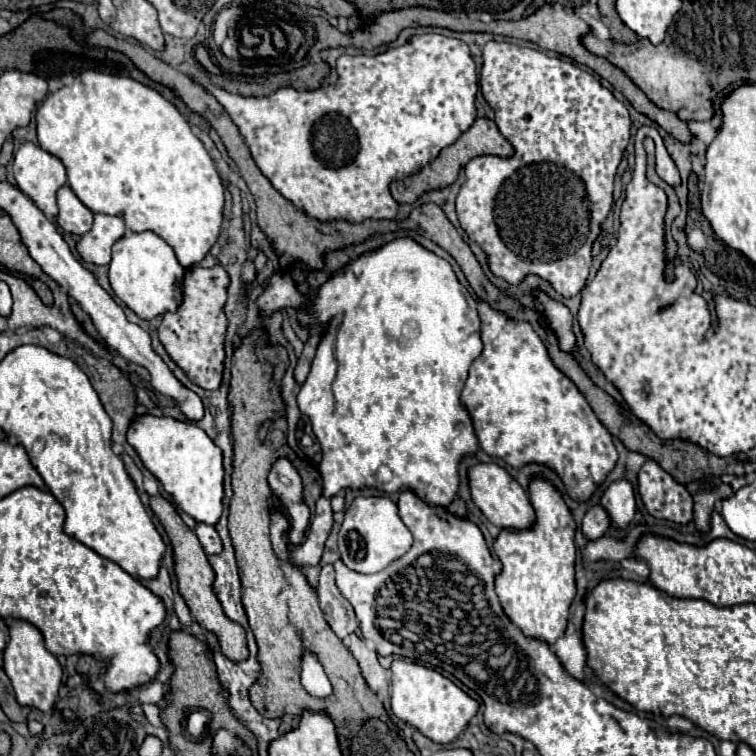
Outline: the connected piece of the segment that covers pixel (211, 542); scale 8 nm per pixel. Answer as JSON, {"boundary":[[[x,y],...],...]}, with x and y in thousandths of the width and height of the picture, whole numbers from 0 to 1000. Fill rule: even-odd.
{"boundary":[[[262,690],[257,704],[259,704],[259,709],[262,709],[262,714],[265,714],[265,720],[267,720],[272,733],[288,733],[294,728],[294,717],[291,717],[291,709],[283,701],[283,696]]]}

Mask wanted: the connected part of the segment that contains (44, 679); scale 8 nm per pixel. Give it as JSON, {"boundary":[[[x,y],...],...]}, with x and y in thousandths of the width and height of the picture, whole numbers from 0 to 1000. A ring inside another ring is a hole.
{"boundary":[[[16,820],[13,825],[13,847],[5,860],[5,889],[16,899],[21,926],[26,931],[37,931],[53,939],[66,939],[71,934],[82,902],[82,881],[58,854],[53,833],[34,820]]]}

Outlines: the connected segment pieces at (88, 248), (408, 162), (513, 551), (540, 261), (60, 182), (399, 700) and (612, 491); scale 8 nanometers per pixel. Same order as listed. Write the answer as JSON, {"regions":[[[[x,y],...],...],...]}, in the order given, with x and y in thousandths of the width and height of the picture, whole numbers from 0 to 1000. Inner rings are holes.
{"regions":[[[[127,283],[124,299],[103,320],[103,336],[111,347],[143,352],[148,344],[148,325],[167,310],[167,296],[159,286]]],[[[548,45],[534,61],[529,63],[513,63],[511,69],[505,71],[497,71],[497,74],[481,74],[481,71],[474,71],[474,74],[450,74],[447,77],[447,108],[439,111],[439,114],[431,114],[431,116],[421,116],[421,119],[405,119],[405,122],[394,122],[389,116],[370,116],[365,119],[362,124],[357,127],[349,127],[349,130],[323,130],[323,127],[315,127],[315,124],[304,124],[288,114],[280,114],[272,95],[254,95],[251,98],[257,106],[262,106],[272,119],[278,119],[286,132],[296,140],[296,146],[304,151],[307,161],[315,167],[320,183],[325,185],[325,193],[331,196],[333,206],[336,206],[336,214],[341,217],[344,228],[360,241],[360,246],[378,262],[384,265],[389,272],[394,272],[397,278],[402,278],[407,286],[415,286],[421,291],[460,291],[460,294],[479,294],[484,288],[497,288],[497,291],[505,291],[505,288],[521,288],[524,286],[524,278],[526,278],[526,267],[516,259],[516,251],[513,251],[513,243],[519,238],[529,238],[529,235],[537,235],[540,230],[545,228],[553,228],[556,222],[561,222],[566,214],[571,214],[579,201],[587,196],[587,193],[595,193],[598,188],[603,188],[603,183],[616,175],[627,156],[630,156],[630,140],[627,140],[627,130],[630,130],[630,119],[632,119],[632,108],[630,108],[630,87],[627,87],[627,79],[624,79],[624,71],[622,71],[622,63],[616,56],[611,53],[603,53],[603,50],[595,50],[595,48],[585,48],[585,45]],[[458,159],[458,164],[463,169],[452,169],[452,161]]],[[[706,630],[698,640],[698,659],[709,680],[704,696],[690,701],[664,698],[653,717],[653,730],[667,749],[656,765],[656,786],[667,810],[696,841],[733,852],[749,836],[751,807],[762,788],[762,690],[741,648],[725,632]]],[[[646,56],[640,61],[640,71],[638,71],[640,82],[635,90],[635,119],[643,130],[643,135],[648,138],[648,143],[653,146],[656,156],[653,161],[659,164],[661,175],[667,183],[672,183],[672,188],[680,193],[680,204],[677,206],[630,206],[616,217],[616,238],[606,254],[603,262],[603,283],[606,283],[606,294],[611,299],[611,304],[622,312],[622,317],[627,317],[643,336],[646,352],[651,357],[653,365],[667,368],[675,376],[688,376],[690,368],[696,362],[712,362],[714,368],[725,370],[735,386],[741,386],[743,392],[754,394],[759,389],[765,389],[770,384],[770,378],[778,370],[778,360],[780,360],[780,349],[783,349],[783,323],[791,315],[794,304],[796,304],[796,294],[804,288],[807,278],[810,278],[810,251],[812,251],[812,233],[815,233],[815,222],[823,214],[825,198],[831,193],[833,185],[833,151],[825,135],[820,135],[817,130],[812,130],[812,124],[799,116],[780,95],[767,93],[765,87],[746,82],[741,77],[725,77],[720,69],[714,66],[704,66],[704,63],[688,63],[683,58],[672,58],[672,56]],[[656,278],[664,280],[664,315],[659,307],[659,296],[656,296]]],[[[29,190],[19,204],[16,217],[19,238],[29,254],[34,254],[45,270],[63,286],[77,286],[74,254],[87,246],[87,222],[85,217],[56,198],[48,190]]],[[[521,873],[516,886],[519,886],[519,942],[529,952],[542,955],[571,981],[593,984],[603,979],[614,968],[622,950],[632,942],[632,929],[627,923],[622,923],[601,902],[595,902],[571,884],[548,876]]],[[[815,635],[810,638],[802,651],[796,653],[796,669],[804,675],[810,693],[812,696],[831,696],[839,685],[841,677],[841,664],[839,664],[839,648],[831,635]]]]}

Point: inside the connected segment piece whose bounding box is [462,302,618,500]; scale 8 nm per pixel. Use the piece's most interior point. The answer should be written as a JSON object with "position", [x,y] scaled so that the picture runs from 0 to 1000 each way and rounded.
{"position":[696,542]}

